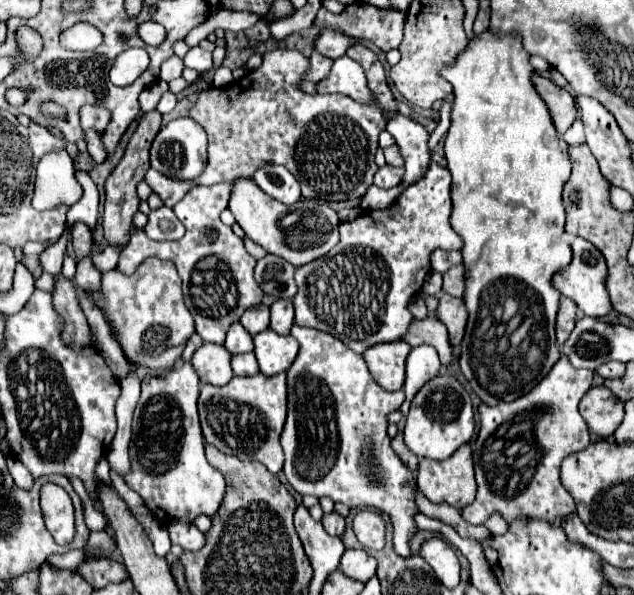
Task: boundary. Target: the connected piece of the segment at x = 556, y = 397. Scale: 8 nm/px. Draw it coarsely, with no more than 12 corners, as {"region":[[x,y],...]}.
{"region":[[566,356],[528,394],[480,404],[466,522],[556,524],[560,462],[590,444],[590,370]]}

